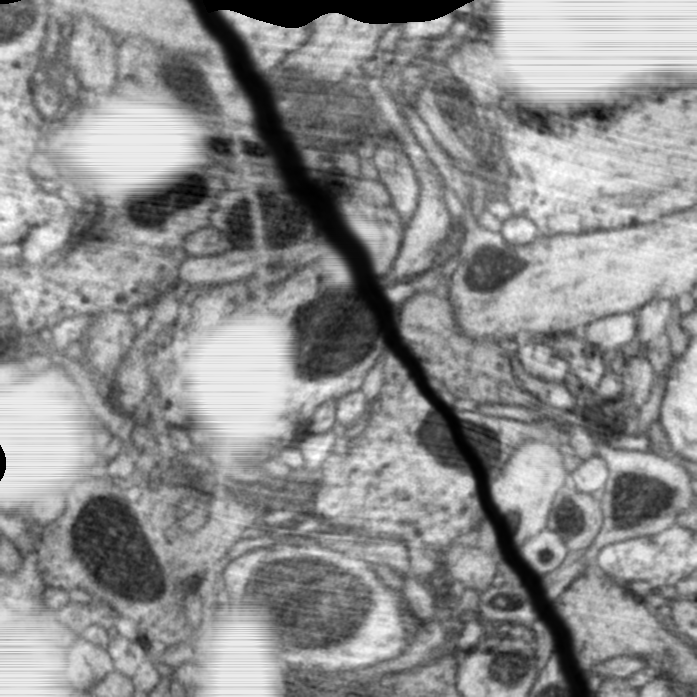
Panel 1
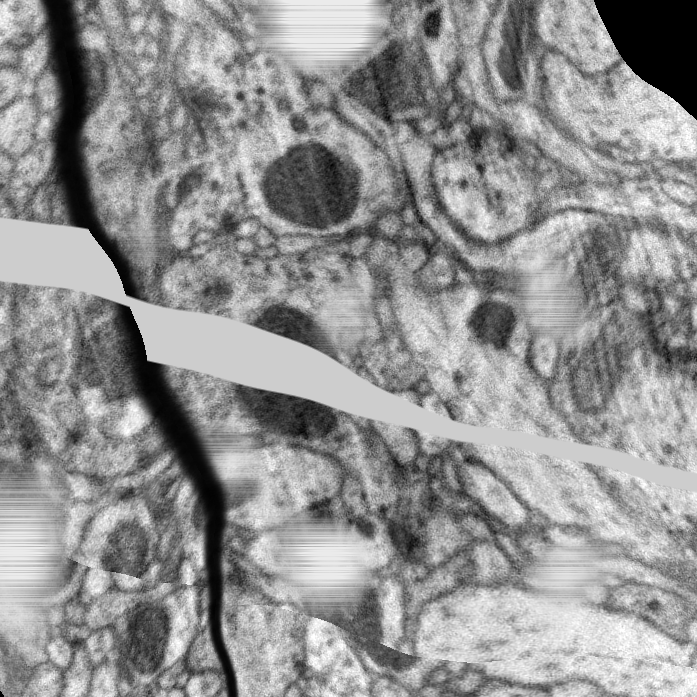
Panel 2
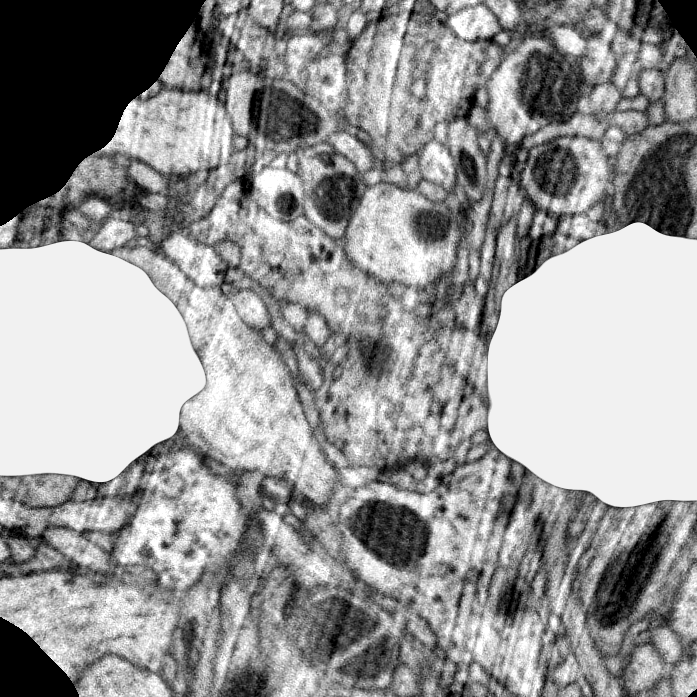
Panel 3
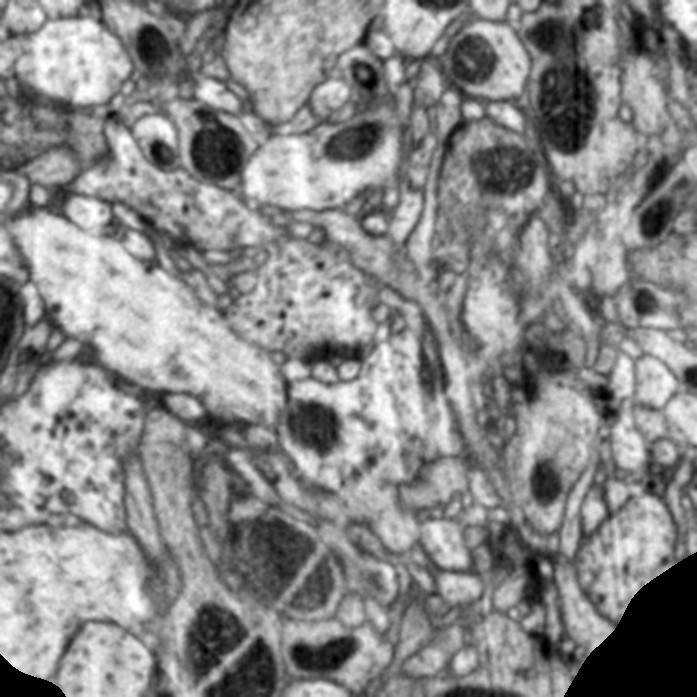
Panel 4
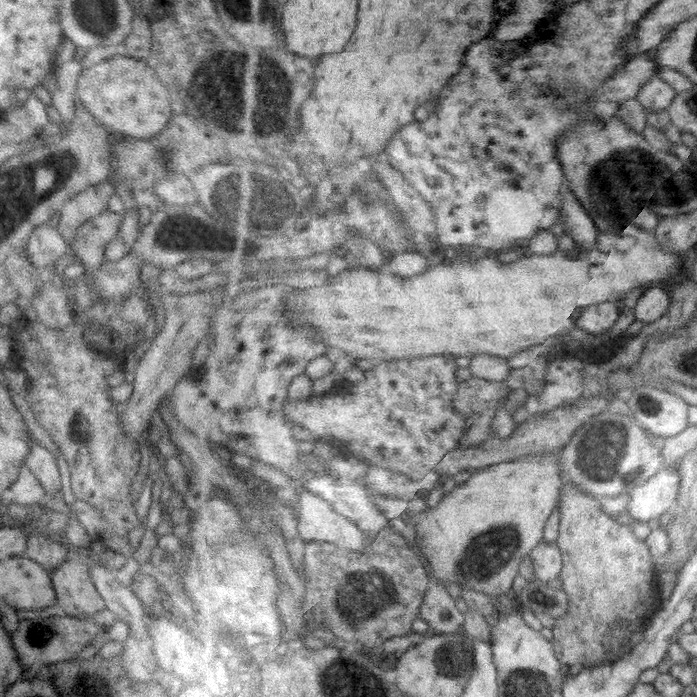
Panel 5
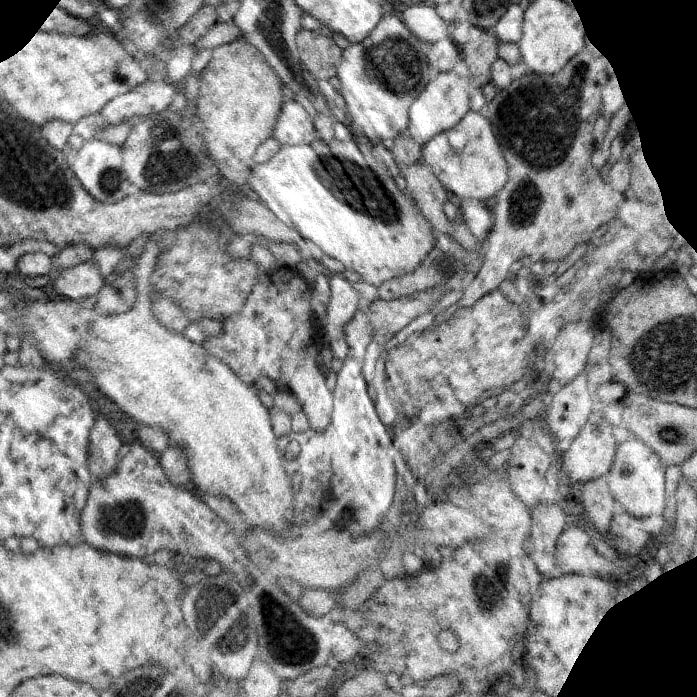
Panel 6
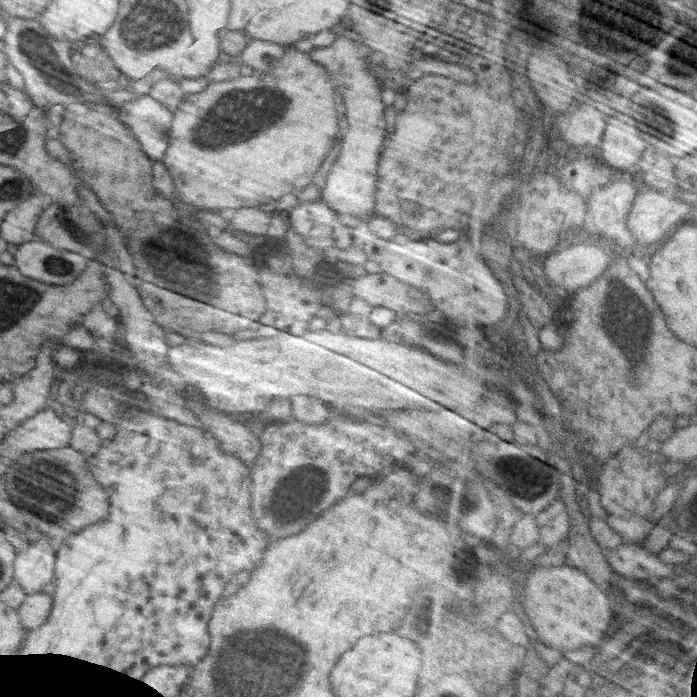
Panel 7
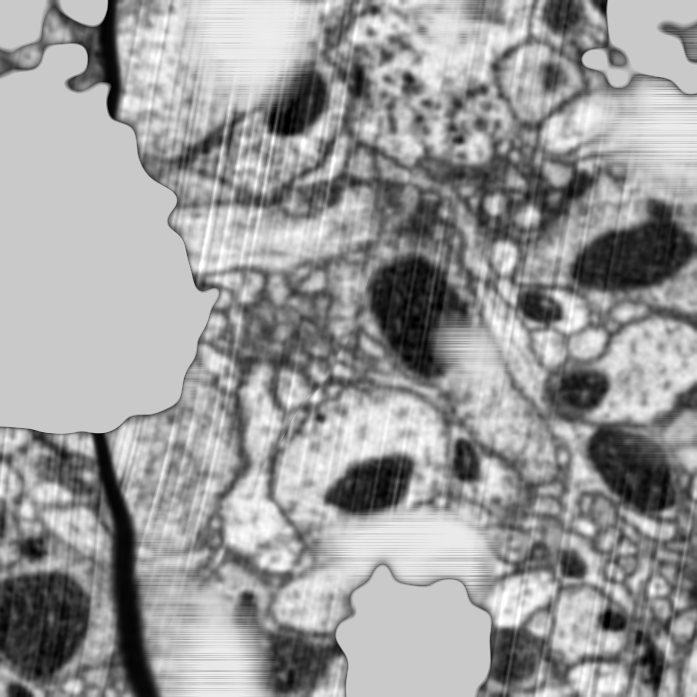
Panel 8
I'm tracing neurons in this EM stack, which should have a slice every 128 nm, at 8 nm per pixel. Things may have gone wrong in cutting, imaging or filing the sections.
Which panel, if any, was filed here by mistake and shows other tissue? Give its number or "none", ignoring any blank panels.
none

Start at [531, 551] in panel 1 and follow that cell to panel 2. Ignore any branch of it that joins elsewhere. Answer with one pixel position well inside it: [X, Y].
[266, 551]

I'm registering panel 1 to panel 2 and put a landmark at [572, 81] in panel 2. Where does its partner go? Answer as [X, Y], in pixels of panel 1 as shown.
[289, 74]

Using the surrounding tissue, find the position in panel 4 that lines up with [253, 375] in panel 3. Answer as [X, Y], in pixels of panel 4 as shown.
[155, 300]

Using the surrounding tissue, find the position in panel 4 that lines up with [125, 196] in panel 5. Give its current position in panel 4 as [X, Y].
[393, 646]

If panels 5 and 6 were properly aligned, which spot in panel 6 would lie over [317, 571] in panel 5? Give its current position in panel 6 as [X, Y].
[429, 309]

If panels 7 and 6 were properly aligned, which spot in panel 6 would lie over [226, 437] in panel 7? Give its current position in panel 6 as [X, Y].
[94, 419]

